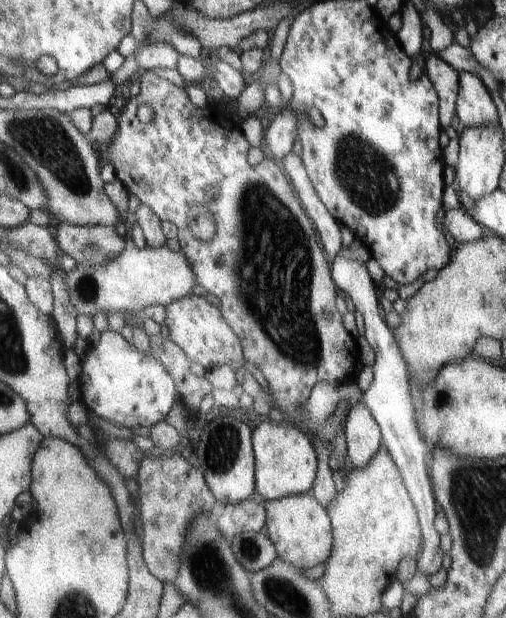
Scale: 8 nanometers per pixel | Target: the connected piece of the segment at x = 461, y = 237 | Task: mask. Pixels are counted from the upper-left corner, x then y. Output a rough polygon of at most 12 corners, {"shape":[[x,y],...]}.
{"shape":[[462,206],[444,223],[457,245],[478,242],[486,230]]}

